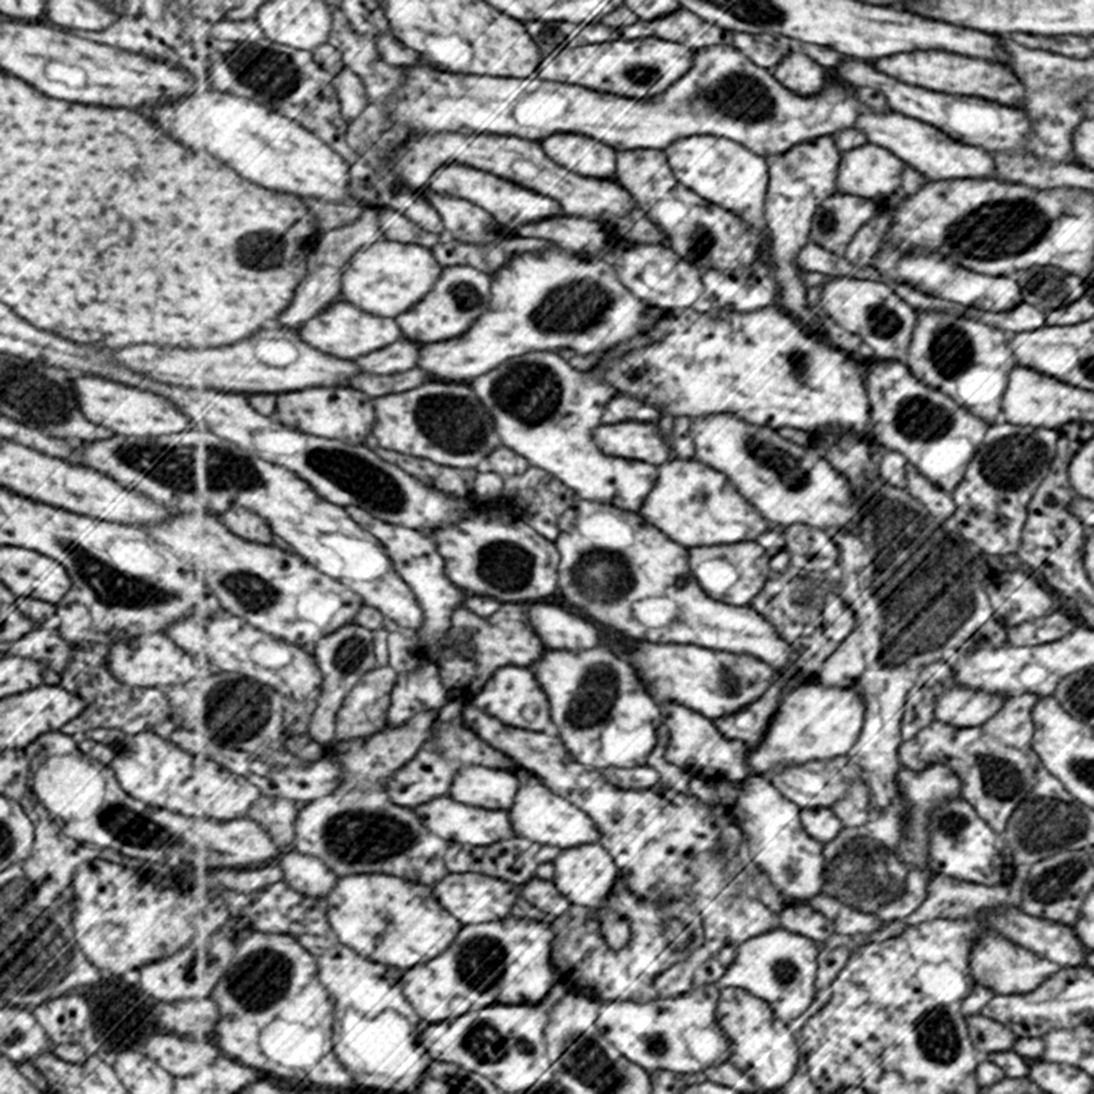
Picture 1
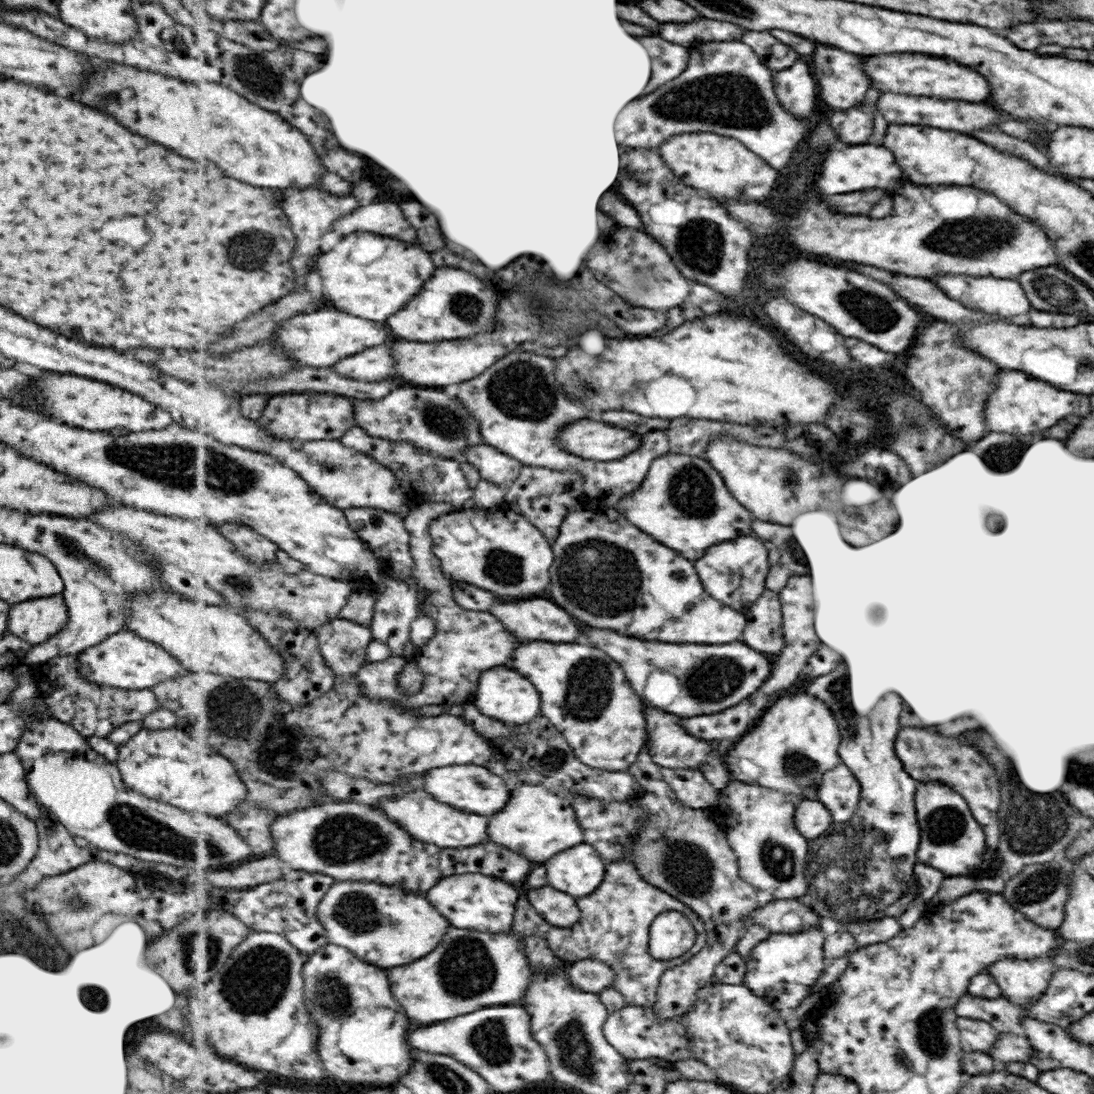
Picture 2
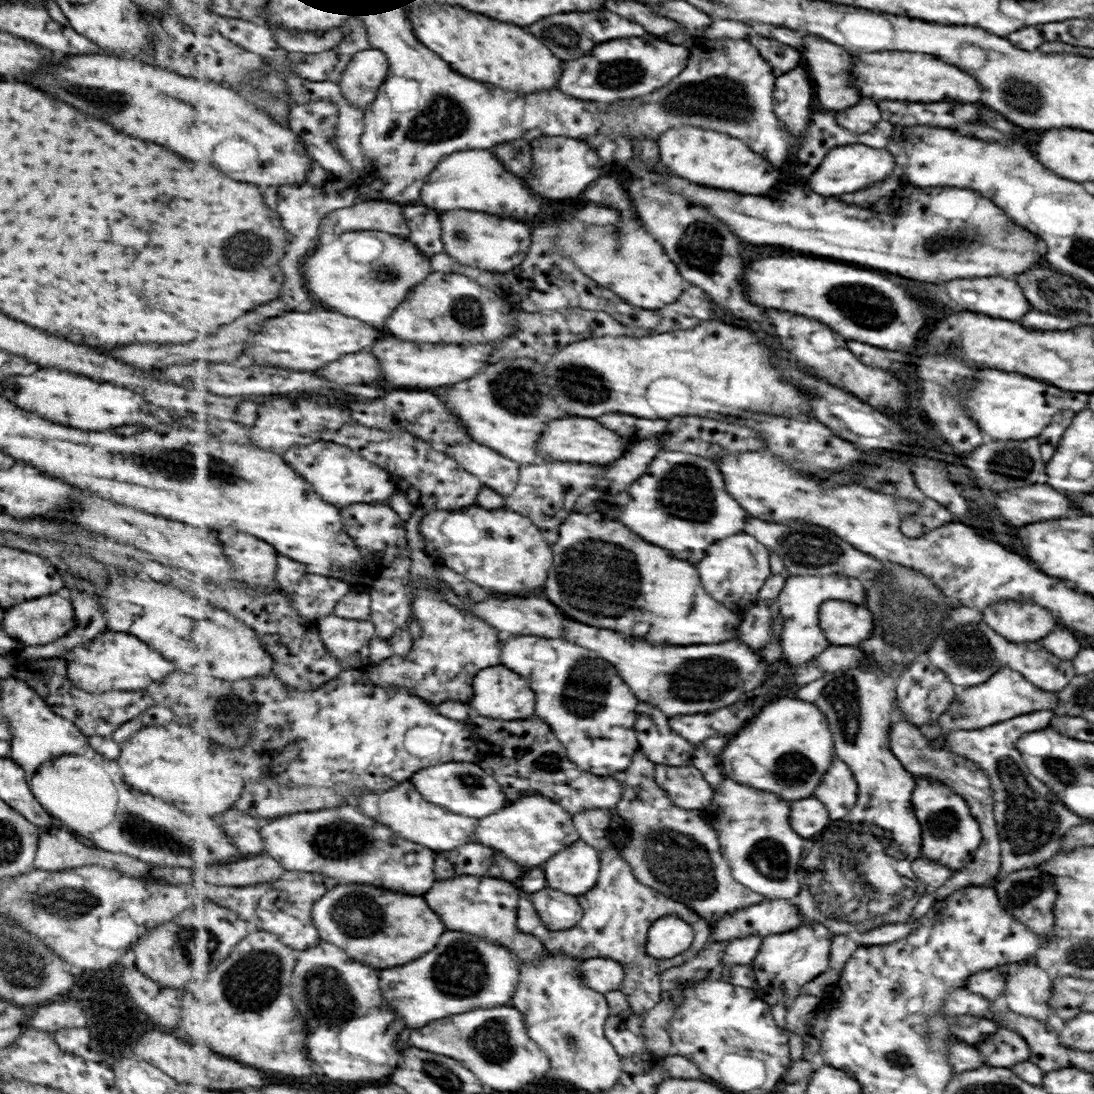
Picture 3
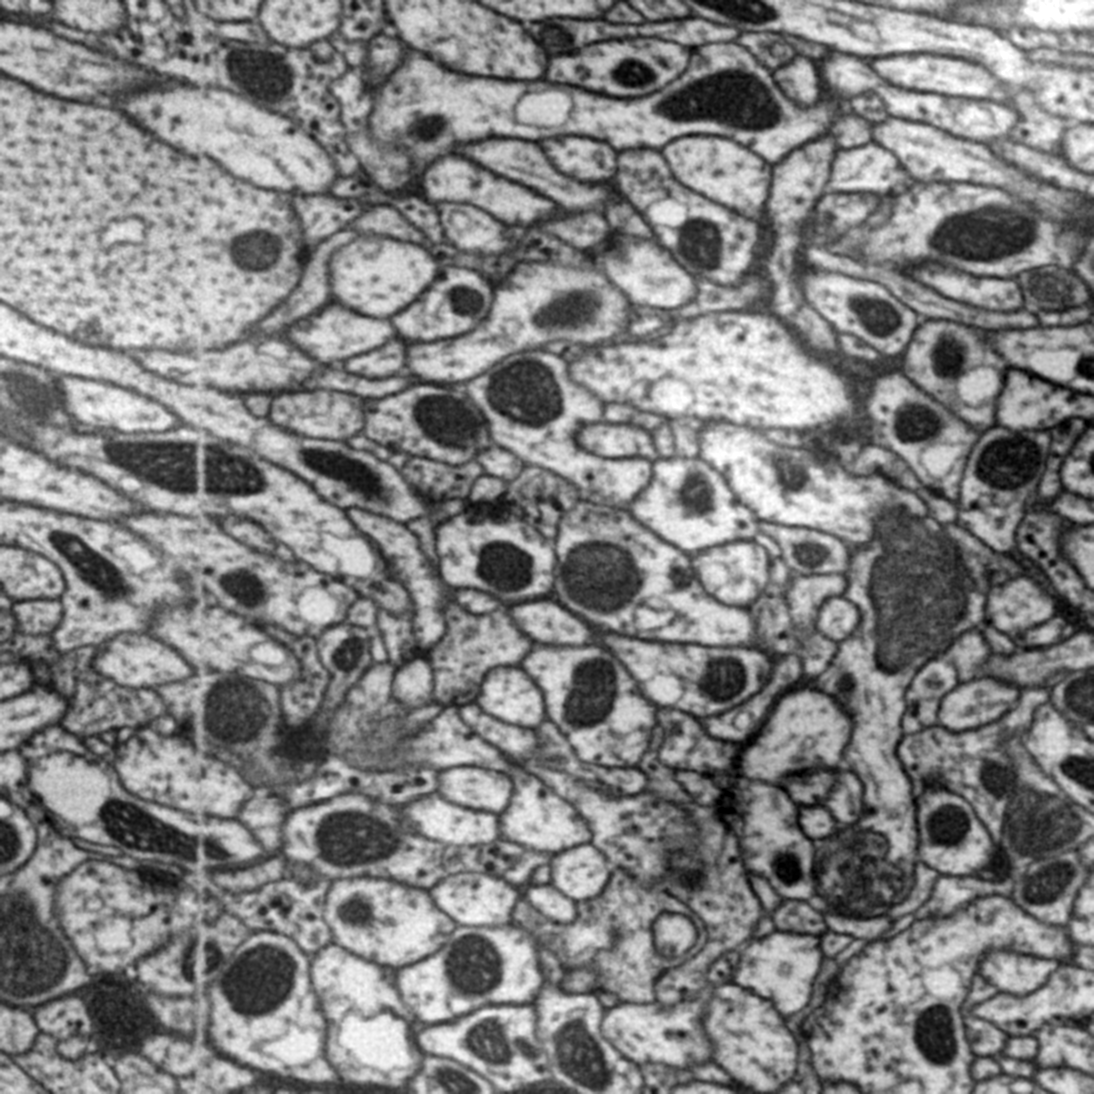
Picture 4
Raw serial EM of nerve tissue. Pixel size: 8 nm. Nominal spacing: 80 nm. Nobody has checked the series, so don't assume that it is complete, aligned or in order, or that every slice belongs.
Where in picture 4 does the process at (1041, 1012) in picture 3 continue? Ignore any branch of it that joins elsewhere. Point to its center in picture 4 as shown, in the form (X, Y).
(1013, 973)

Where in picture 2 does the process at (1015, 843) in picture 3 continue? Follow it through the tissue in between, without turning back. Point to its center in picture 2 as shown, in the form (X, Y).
(1036, 823)

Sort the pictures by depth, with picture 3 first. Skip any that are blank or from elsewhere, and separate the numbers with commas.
3, 2, 4, 1

